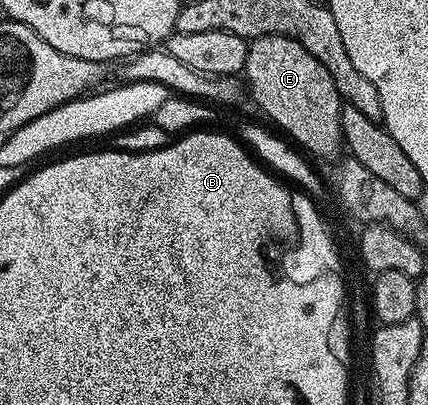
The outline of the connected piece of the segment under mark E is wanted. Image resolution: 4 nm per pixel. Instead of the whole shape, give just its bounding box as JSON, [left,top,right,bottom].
[244,35,344,159]

